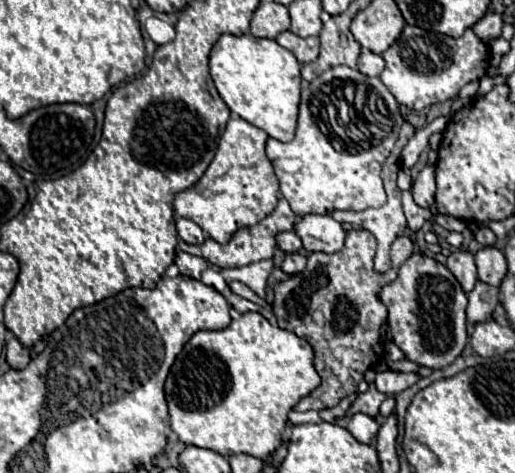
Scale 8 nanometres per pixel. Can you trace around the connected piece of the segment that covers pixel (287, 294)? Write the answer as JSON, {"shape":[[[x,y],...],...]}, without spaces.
{"shape":[[[353,229],[347,233],[345,247],[337,253],[311,253],[305,271],[277,283],[273,313],[281,329],[293,331],[307,339],[315,351],[313,365],[321,375],[321,385],[297,403],[297,411],[337,405],[343,397],[357,393],[357,385],[365,371],[375,367],[385,357],[381,339],[381,325],[387,321],[387,307],[381,303],[379,293],[385,285],[397,279],[399,267],[411,257],[413,241],[407,235],[395,239],[391,247],[391,271],[387,275],[375,275],[373,255],[377,241],[365,229]]]}

